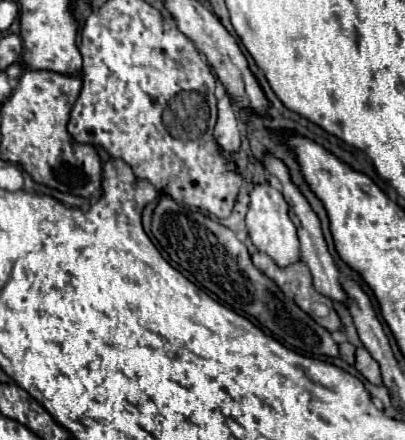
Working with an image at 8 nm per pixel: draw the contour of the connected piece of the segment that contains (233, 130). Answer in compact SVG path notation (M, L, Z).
M223 95L217 105L219 105L219 117L215 125L215 139L223 151L235 153L239 151L241 145L241 125L227 95Z

